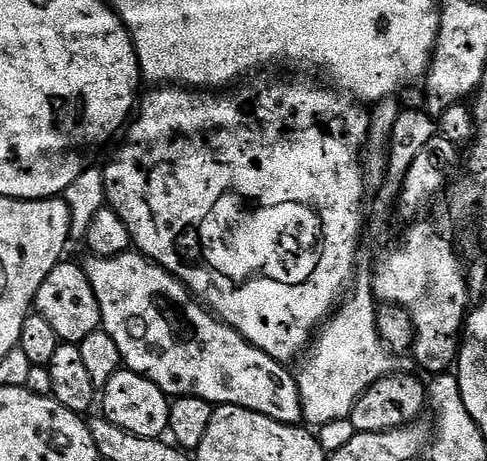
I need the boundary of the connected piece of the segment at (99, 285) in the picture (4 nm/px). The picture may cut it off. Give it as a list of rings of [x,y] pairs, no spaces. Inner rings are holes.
[[[139,251],[92,255],[89,258],[88,262],[83,262],[82,267],[100,304],[103,332],[109,333],[114,343],[118,343],[120,360],[127,368],[136,373],[144,373],[169,395],[197,391],[213,403],[247,403],[271,411],[289,423],[301,420],[300,382],[293,370],[291,373],[290,370],[283,369],[273,354],[264,353],[258,346],[250,344],[239,331],[220,320],[215,312],[205,308],[179,277]]]

